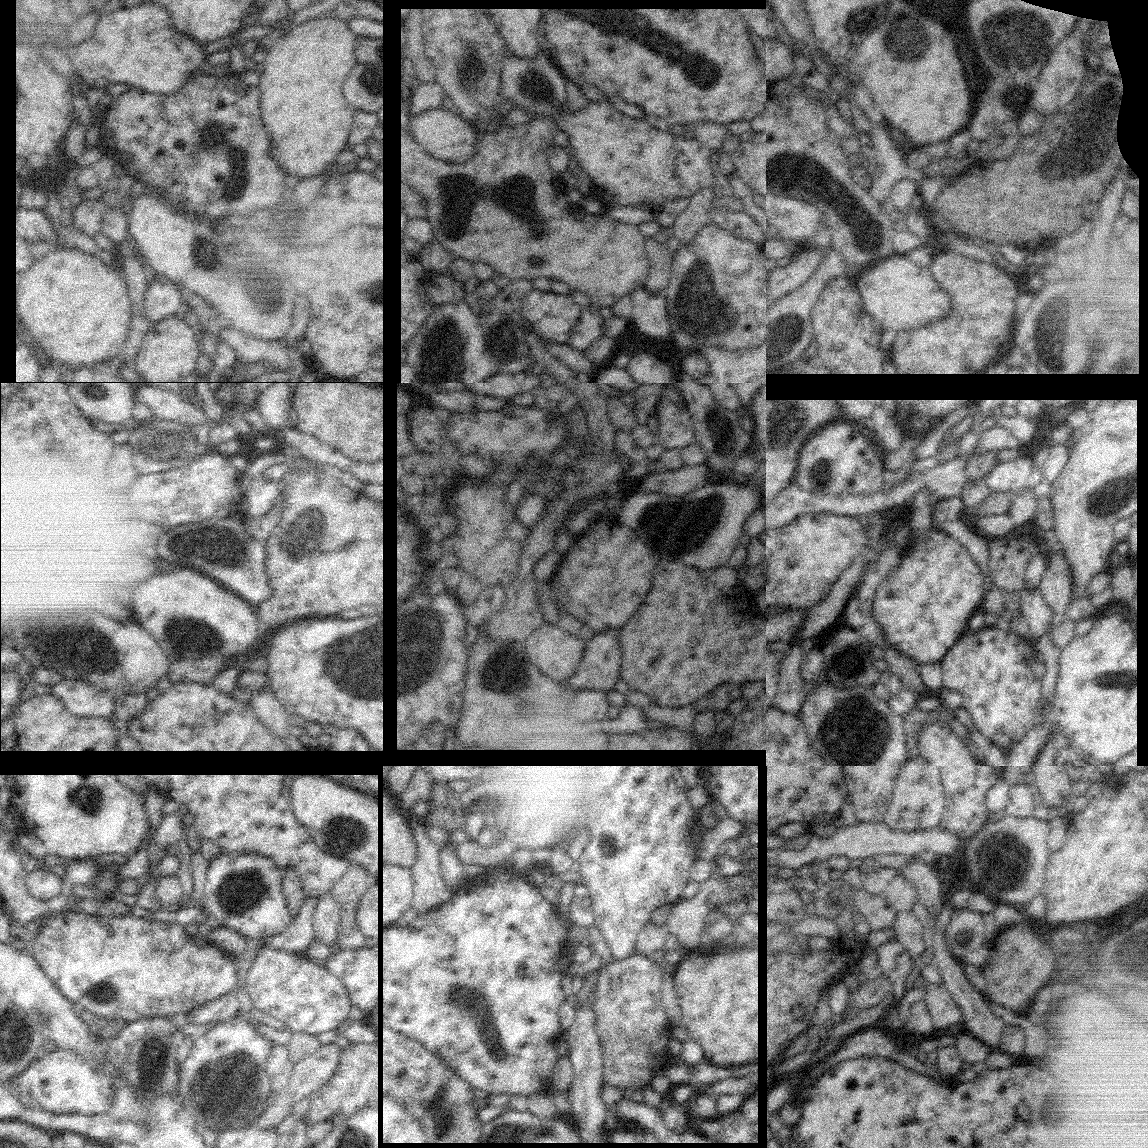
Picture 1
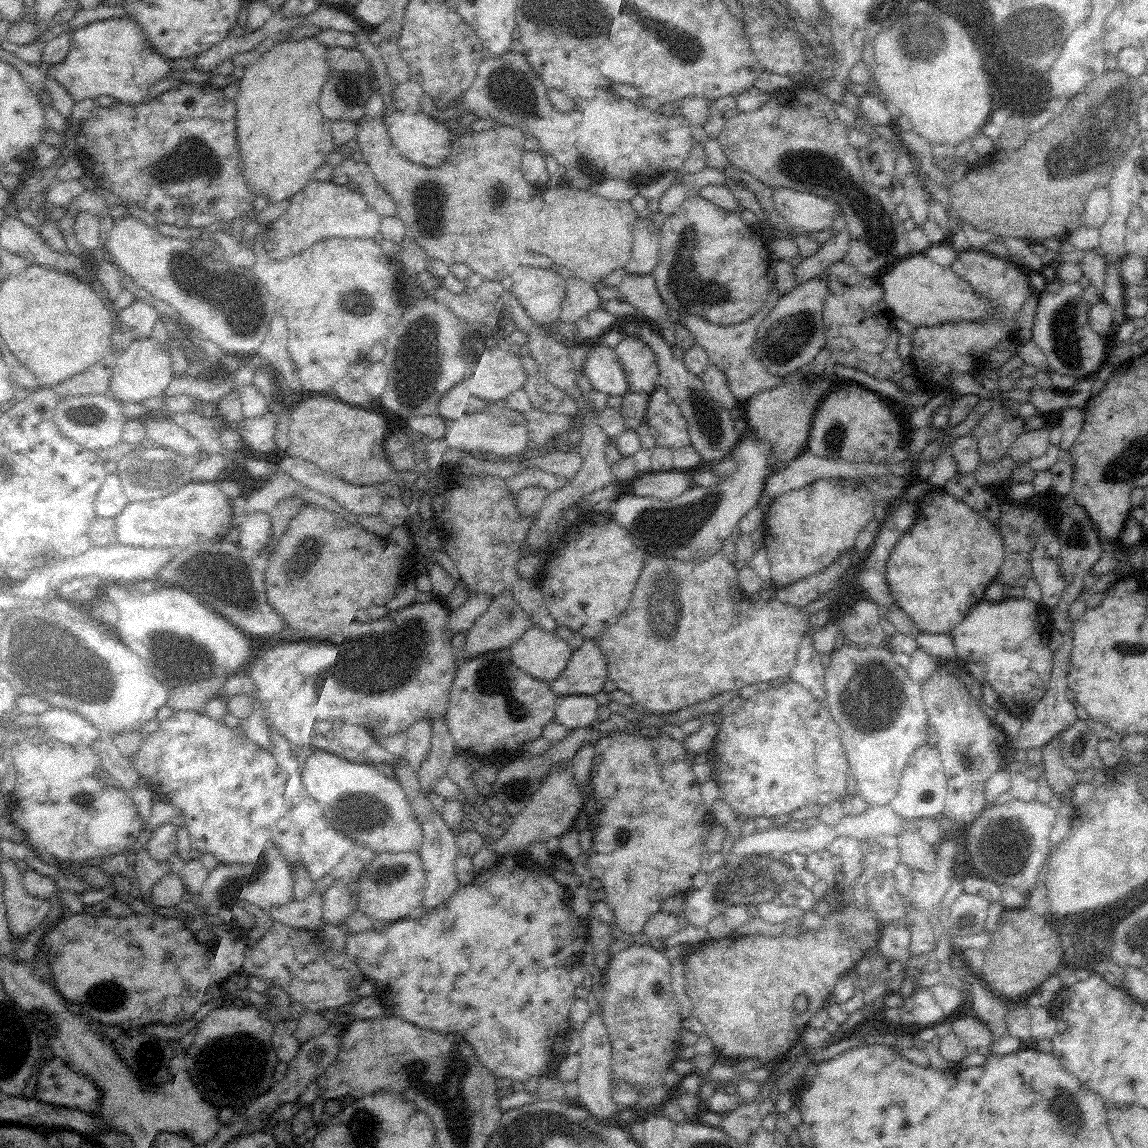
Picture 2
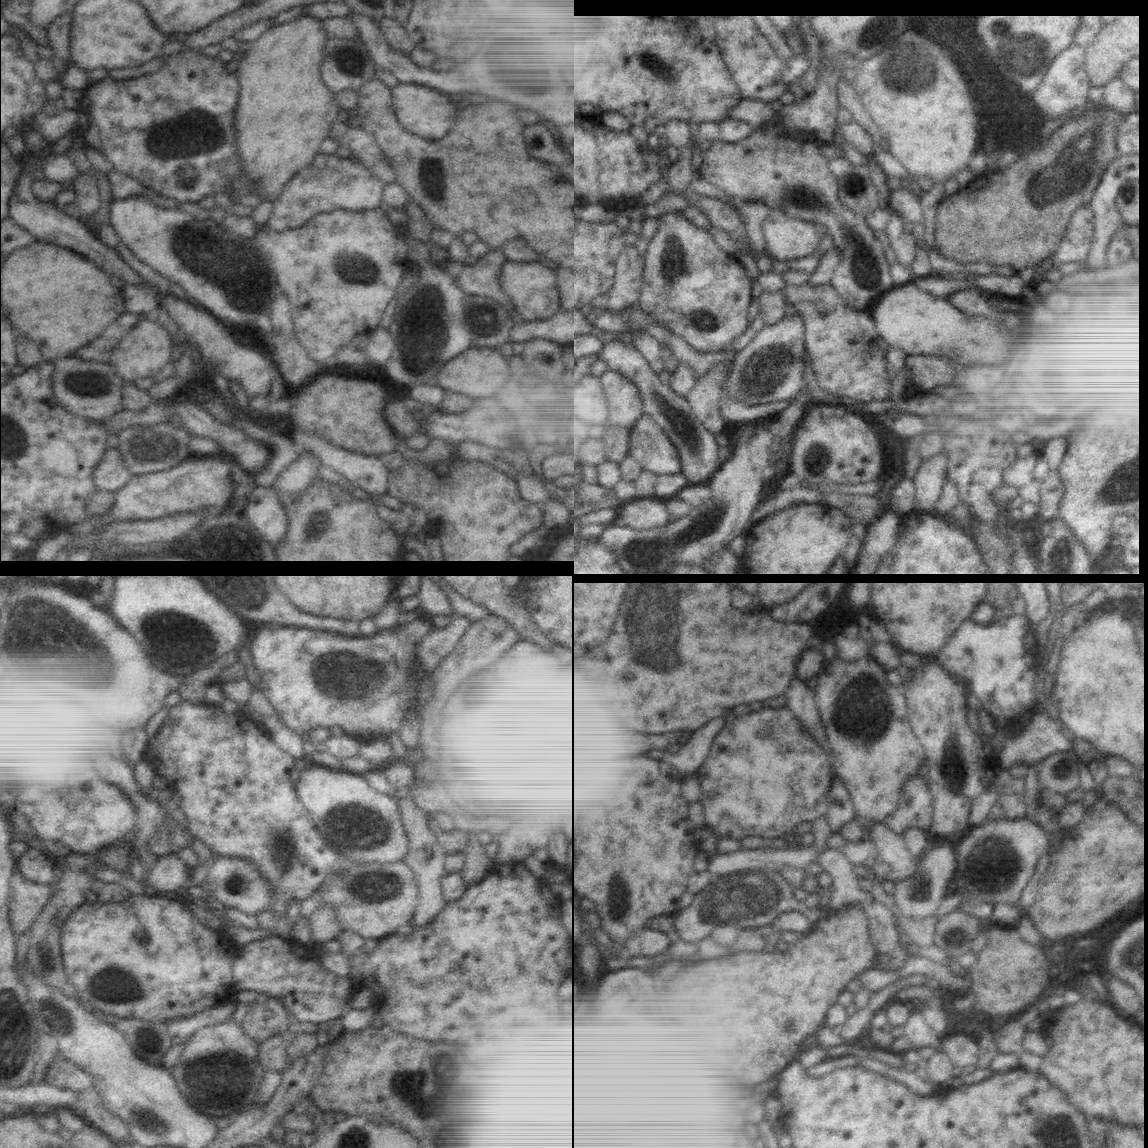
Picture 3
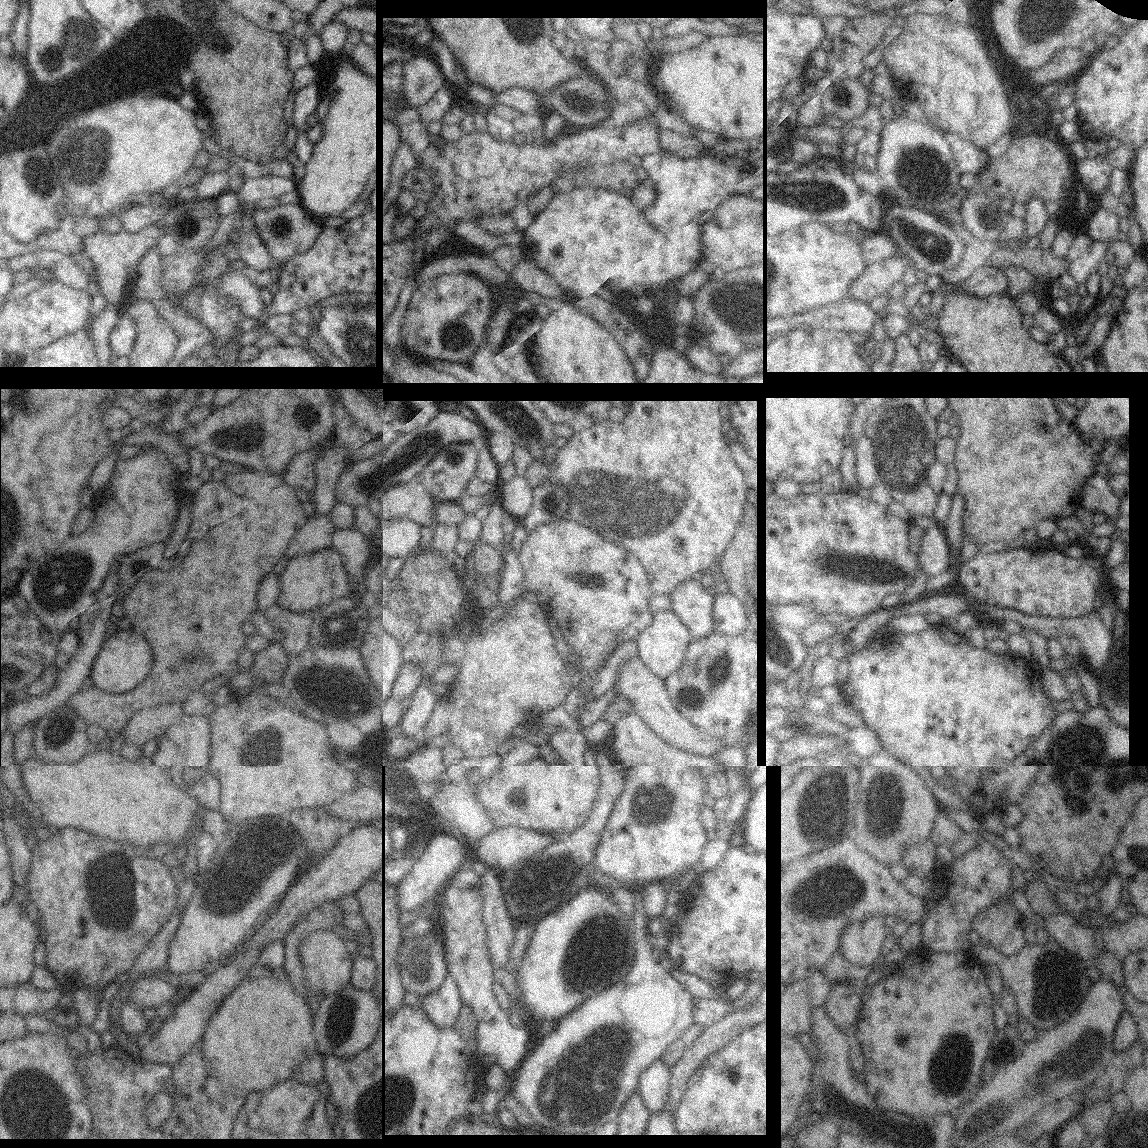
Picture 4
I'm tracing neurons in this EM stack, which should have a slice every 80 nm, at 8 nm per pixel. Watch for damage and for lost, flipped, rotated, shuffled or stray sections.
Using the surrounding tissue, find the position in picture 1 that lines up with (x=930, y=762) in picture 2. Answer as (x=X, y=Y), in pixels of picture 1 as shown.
(x=925, y=774)

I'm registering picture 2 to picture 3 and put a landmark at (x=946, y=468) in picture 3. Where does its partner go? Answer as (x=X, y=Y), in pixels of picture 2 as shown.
(x=962, y=439)

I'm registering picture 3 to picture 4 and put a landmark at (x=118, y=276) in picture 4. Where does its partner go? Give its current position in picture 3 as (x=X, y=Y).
(x=796, y=121)

